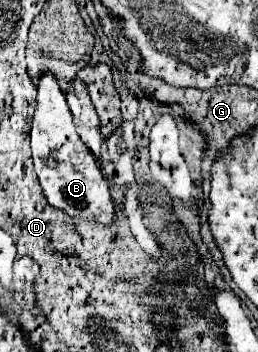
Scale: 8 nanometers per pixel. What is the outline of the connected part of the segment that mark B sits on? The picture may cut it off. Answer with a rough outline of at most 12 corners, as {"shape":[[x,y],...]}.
{"shape":[[56,76],[38,78],[30,142],[54,208],[110,224],[114,202]]}

